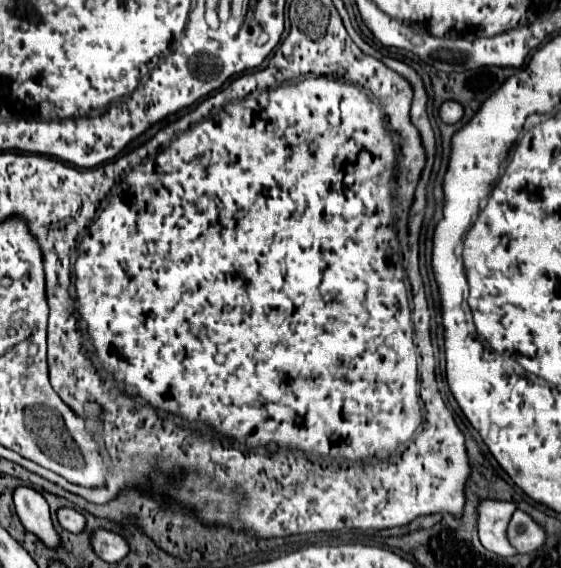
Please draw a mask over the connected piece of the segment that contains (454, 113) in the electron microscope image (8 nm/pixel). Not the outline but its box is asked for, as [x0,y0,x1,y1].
[439,100,463,124]

